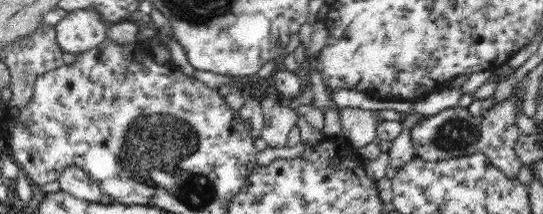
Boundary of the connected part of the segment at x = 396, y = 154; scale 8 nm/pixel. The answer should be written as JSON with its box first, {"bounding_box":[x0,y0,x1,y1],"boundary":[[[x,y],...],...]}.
{"bounding_box":[386,113,427,179],"boundary":[[[414,113],[408,115],[402,121],[402,133],[392,140],[392,146],[389,149],[389,163],[386,167],[386,176],[392,179],[397,171],[409,161],[412,161],[415,155],[414,142],[411,140],[411,130],[427,116],[424,114]]]}

